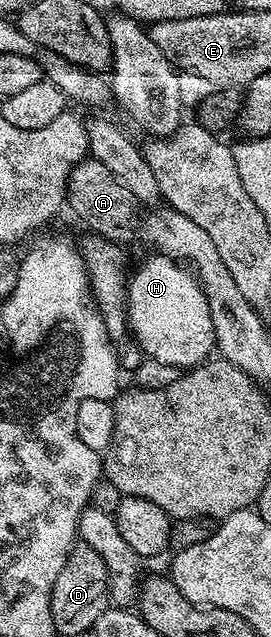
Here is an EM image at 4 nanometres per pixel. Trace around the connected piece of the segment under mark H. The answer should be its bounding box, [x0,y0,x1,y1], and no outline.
[127,253,216,369]

